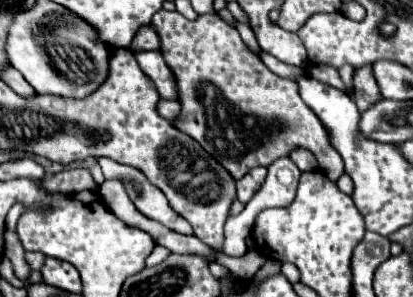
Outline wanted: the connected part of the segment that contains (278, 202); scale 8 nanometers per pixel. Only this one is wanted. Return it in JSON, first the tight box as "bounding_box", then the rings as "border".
{"bounding_box":[241,158,299,254],"border":[[[279,158],[269,166],[269,174],[263,186],[241,212],[241,254],[247,252],[245,238],[251,234],[253,218],[265,208],[289,206],[295,200],[299,174],[299,168],[289,158]]]}

